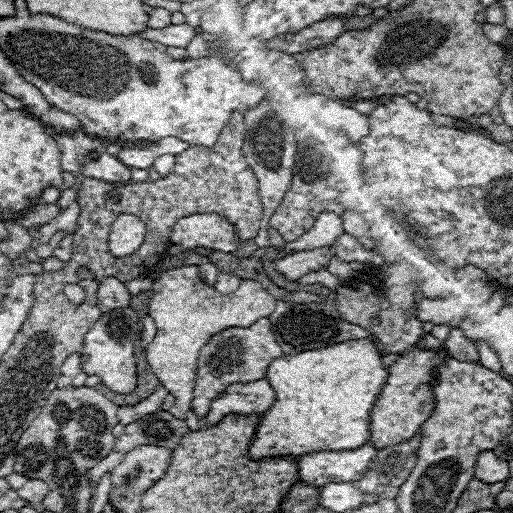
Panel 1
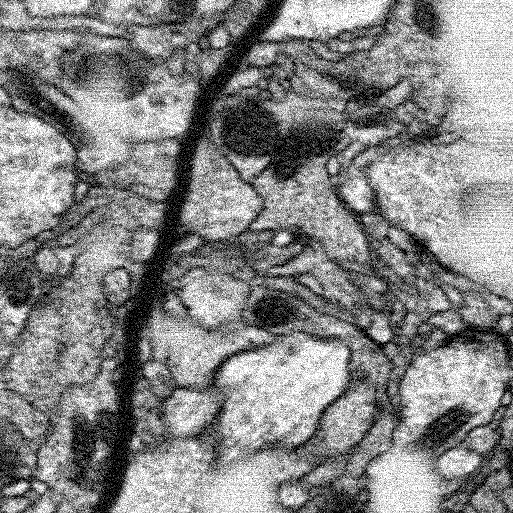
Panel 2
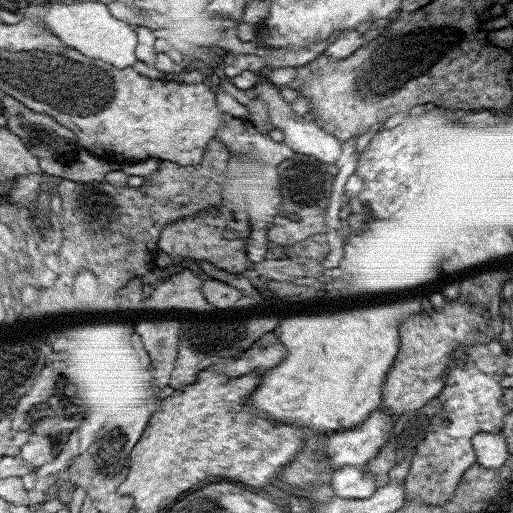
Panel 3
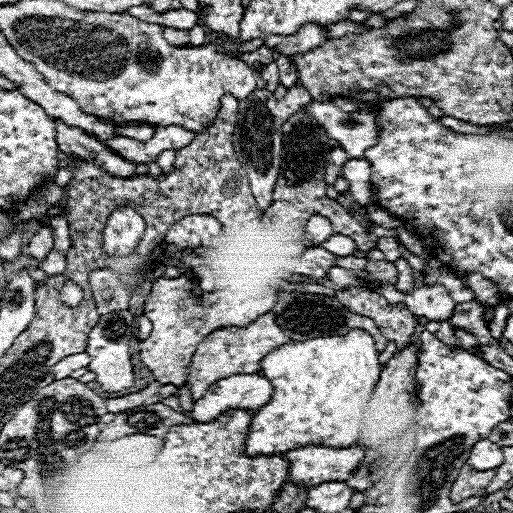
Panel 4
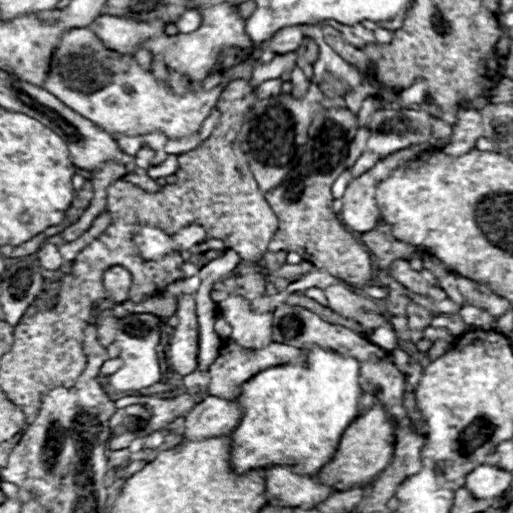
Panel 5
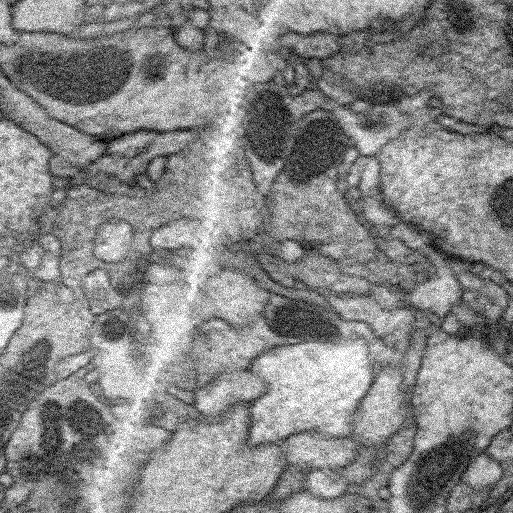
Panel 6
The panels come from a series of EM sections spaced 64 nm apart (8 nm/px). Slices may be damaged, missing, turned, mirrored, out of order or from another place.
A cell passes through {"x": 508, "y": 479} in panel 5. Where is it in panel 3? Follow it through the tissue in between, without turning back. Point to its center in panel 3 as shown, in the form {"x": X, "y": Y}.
{"x": 489, "y": 447}

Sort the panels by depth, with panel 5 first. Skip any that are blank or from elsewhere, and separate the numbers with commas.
5, 2, 6, 4, 1, 3

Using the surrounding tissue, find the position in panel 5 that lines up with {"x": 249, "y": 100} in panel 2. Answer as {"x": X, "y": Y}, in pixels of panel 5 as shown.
{"x": 272, "y": 95}

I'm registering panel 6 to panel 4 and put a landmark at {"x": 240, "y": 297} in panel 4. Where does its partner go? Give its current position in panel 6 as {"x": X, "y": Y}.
{"x": 233, "y": 290}

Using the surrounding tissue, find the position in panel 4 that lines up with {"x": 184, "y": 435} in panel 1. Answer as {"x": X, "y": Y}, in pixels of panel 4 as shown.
{"x": 175, "y": 424}

